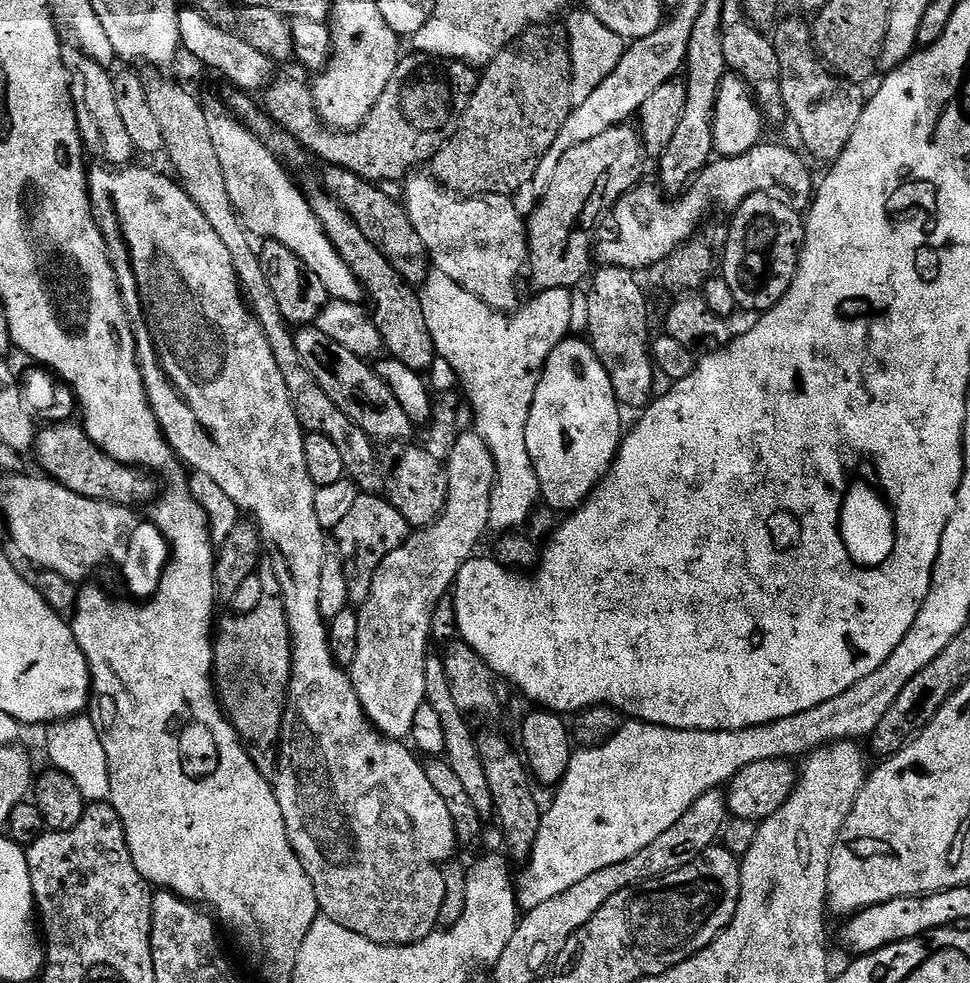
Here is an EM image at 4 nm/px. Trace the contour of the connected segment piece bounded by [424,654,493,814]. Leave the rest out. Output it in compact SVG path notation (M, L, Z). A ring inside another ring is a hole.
M429 655L426 662L426 694L424 703L438 714L438 722L442 722L442 738L444 739L443 759L448 761L450 770L458 778L462 778L462 786L466 786L466 794L470 794L470 802L481 814L493 811L492 795L490 794L490 782L486 782L486 766L482 766L482 758L478 754L476 745L477 733L472 733L468 725L469 717L454 702L454 694L450 694L450 682L446 682L446 666L439 655Z

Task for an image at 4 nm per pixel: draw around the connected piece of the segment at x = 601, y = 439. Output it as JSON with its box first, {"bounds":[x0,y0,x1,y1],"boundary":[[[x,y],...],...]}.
{"bounds":[526,338,622,514],"boundary":[[[575,338],[563,340],[550,354],[550,358],[544,367],[544,372],[540,375],[538,390],[534,394],[534,402],[530,406],[530,418],[526,422],[526,450],[530,450],[530,462],[538,474],[540,494],[545,505],[555,509],[557,513],[568,514],[579,508],[588,499],[588,495],[596,489],[596,485],[600,483],[600,479],[611,470],[612,464],[616,460],[616,451],[620,449],[620,441],[622,439],[622,428],[620,432],[620,412],[622,413],[622,406],[616,400],[614,386],[610,386],[610,378],[602,366],[598,354],[594,354],[591,343],[584,338],[581,338],[581,340],[575,340]]]}

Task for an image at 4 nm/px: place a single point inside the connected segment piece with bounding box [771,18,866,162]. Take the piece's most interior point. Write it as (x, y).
(824, 107)

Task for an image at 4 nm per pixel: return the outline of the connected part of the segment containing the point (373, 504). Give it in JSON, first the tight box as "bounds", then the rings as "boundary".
{"bounds":[334,495,410,606],"boundary":[[[357,495],[354,507],[334,529],[337,548],[335,551],[344,566],[346,590],[353,605],[359,606],[366,602],[378,566],[382,566],[384,559],[394,550],[398,550],[398,546],[402,546],[409,535],[410,529],[406,518],[402,518],[402,514],[398,514],[398,510],[394,510],[392,503],[383,495]]]}

